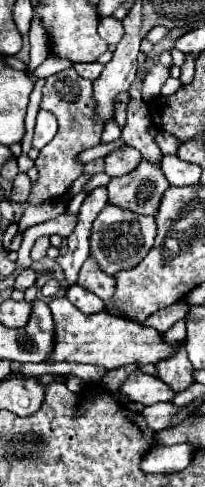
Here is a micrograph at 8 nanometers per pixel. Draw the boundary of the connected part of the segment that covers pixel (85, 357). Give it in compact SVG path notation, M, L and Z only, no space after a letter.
M65 297L53 299L49 303L49 307L51 307L53 319L55 319L55 347L53 347L51 357L47 359L49 363L55 363L55 361L89 363L89 365L103 367L107 371L113 371L113 369L119 369L119 367L125 367L131 363L143 367L143 365L149 365L149 363L155 365L155 363L167 359L181 345L179 341L167 343L163 339L163 333L153 331L151 327L139 325L129 319L113 317L105 311L85 315Z

